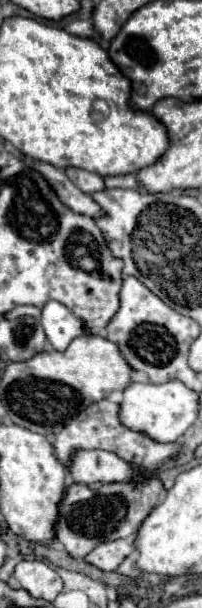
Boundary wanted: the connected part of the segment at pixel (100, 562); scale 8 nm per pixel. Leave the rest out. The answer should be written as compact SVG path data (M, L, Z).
M121 538L117 542L103 542L101 546L97 546L93 552L89 552L85 556L85 560L93 566L97 566L99 570L117 570L119 564L131 556L137 548L133 546L131 540Z

